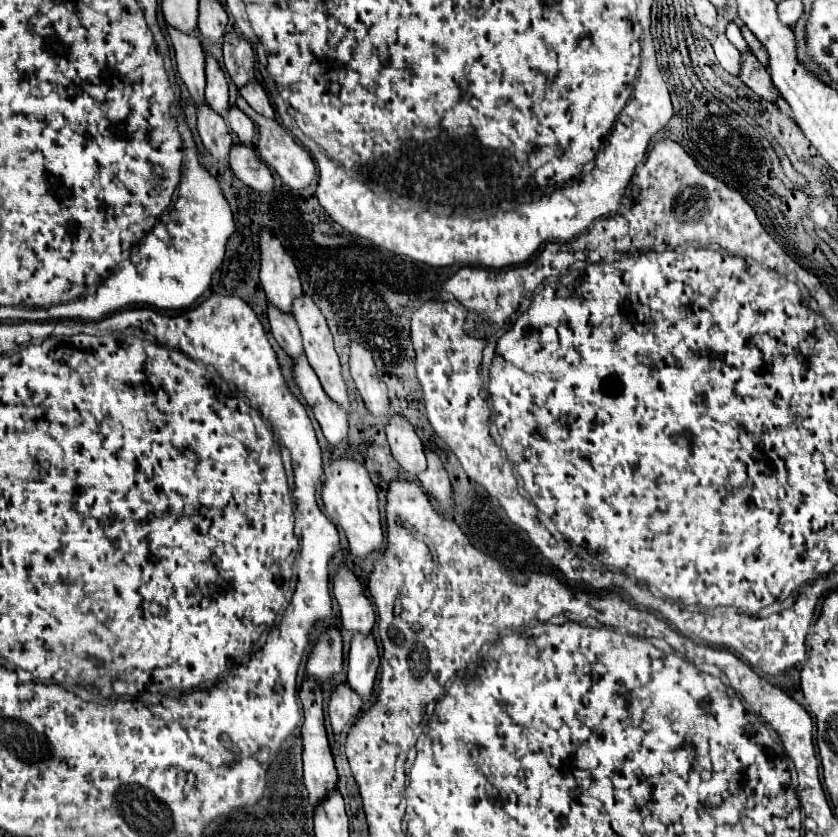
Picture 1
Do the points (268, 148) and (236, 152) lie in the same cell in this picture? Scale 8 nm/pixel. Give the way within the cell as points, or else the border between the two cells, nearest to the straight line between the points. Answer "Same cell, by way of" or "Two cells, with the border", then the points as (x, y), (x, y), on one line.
Two cells, with the border (255, 146), (258, 156), (272, 170), (276, 177)

